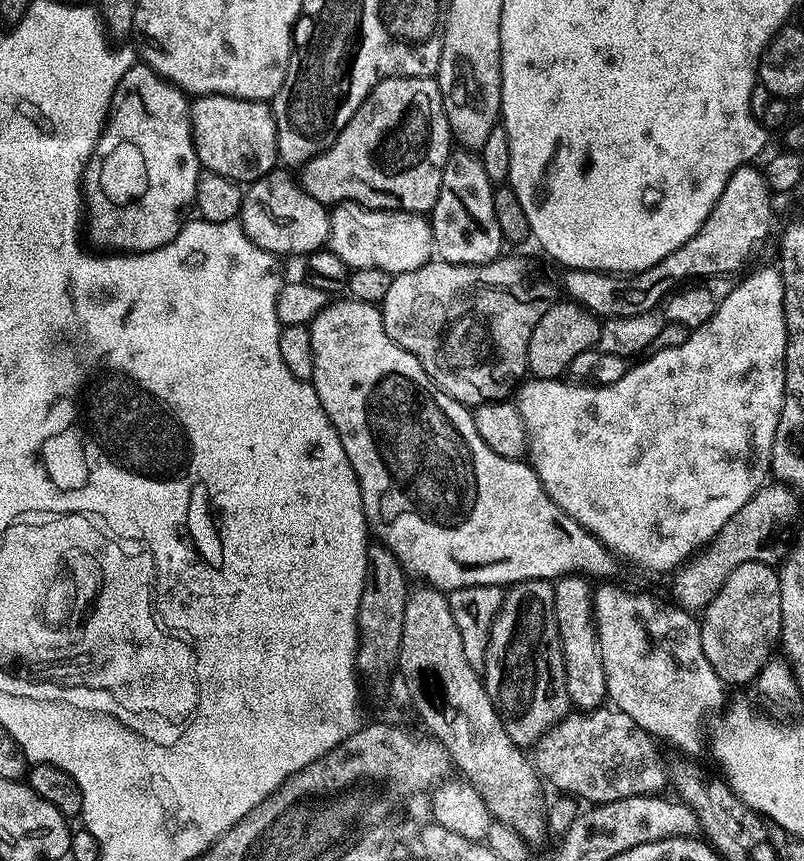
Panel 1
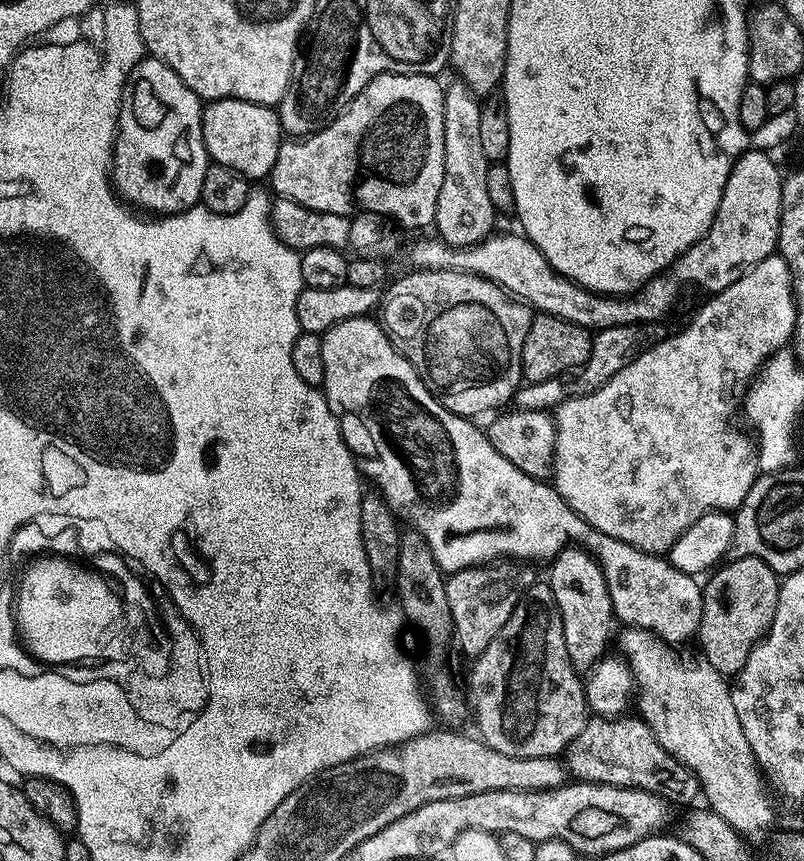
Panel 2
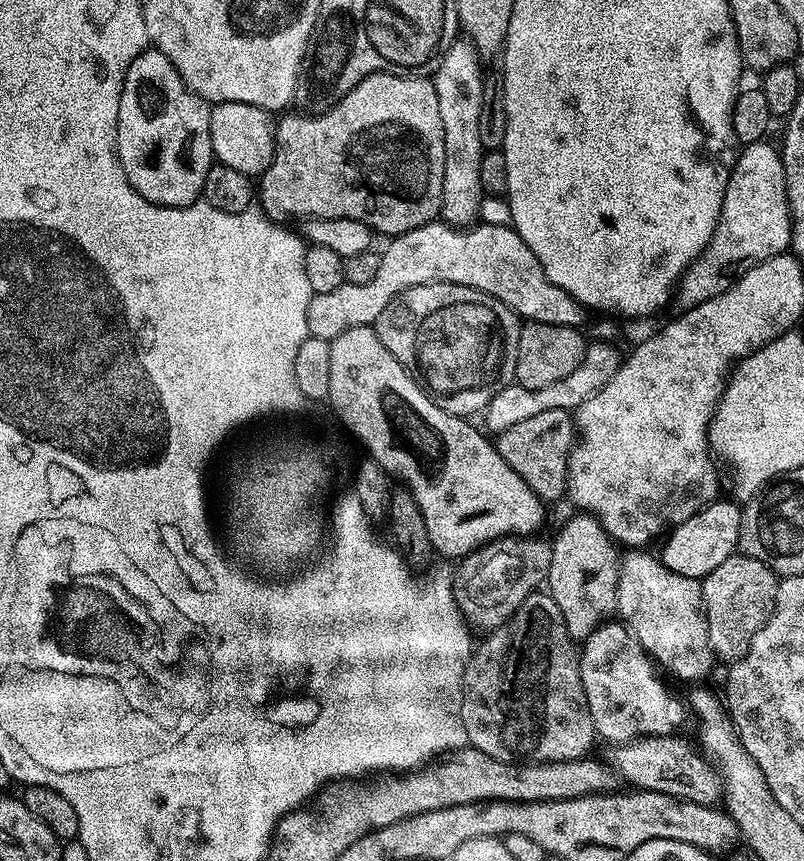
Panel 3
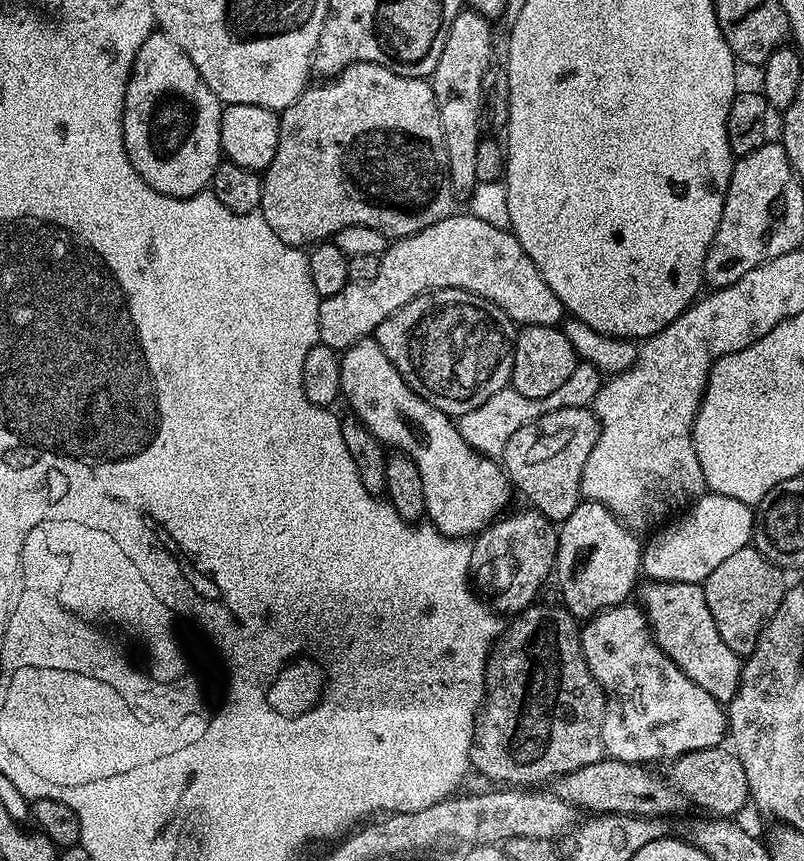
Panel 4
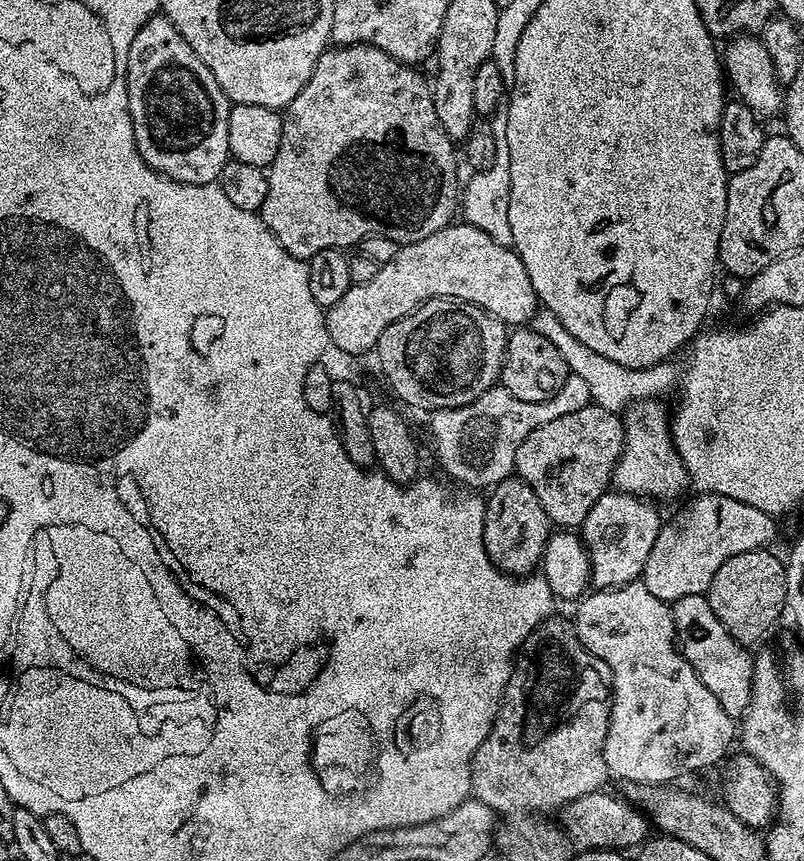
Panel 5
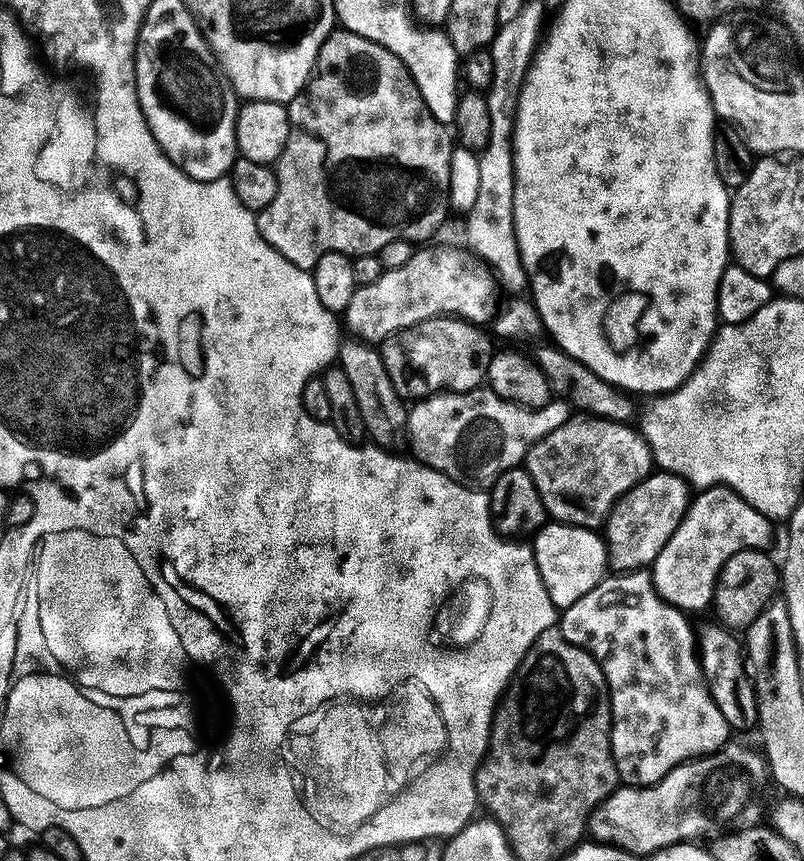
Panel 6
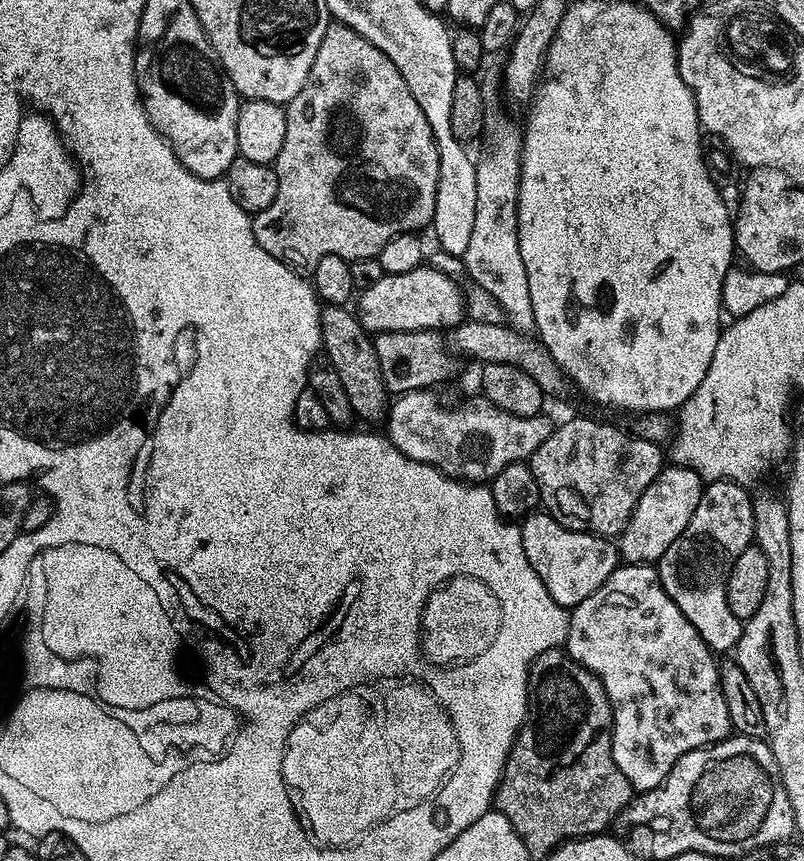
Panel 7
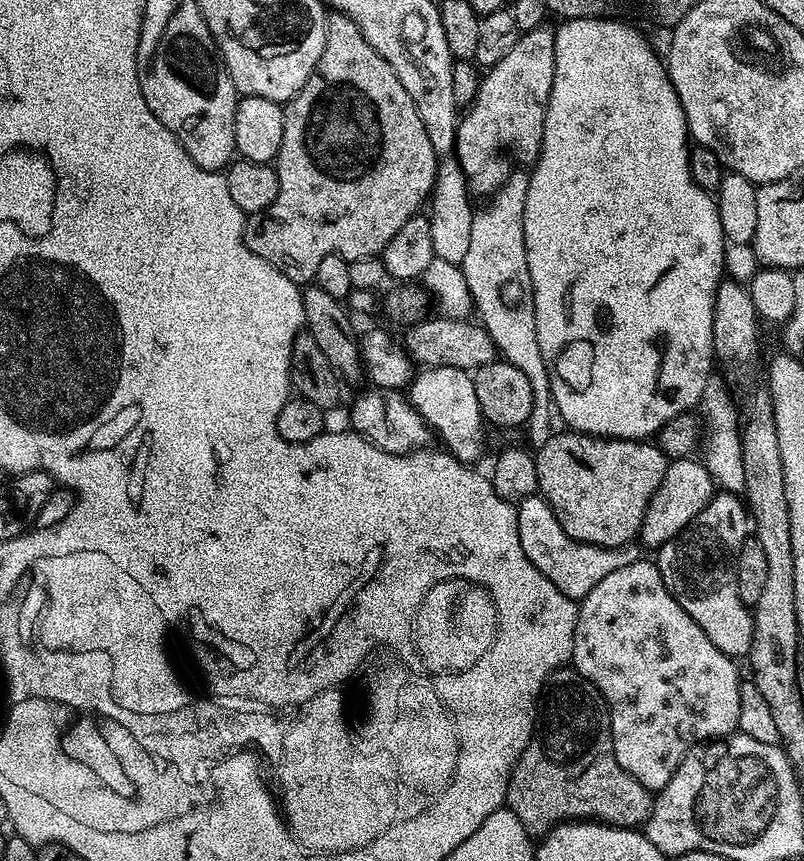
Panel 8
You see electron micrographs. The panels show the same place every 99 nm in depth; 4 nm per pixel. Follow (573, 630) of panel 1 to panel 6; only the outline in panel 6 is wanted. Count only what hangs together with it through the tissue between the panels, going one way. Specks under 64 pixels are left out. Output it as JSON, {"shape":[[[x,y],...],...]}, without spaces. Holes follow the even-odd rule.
{"shape":[[[656,470],[613,504],[602,524],[602,539],[607,545],[607,563],[613,573],[644,570],[656,561],[662,546],[688,511],[688,492],[689,485],[682,477]]]}

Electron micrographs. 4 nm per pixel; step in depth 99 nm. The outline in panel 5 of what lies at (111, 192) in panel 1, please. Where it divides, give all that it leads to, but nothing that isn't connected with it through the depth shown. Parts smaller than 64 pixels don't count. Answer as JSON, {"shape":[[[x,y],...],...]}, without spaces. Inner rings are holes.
{"shape":[[[163,14],[151,16],[138,30],[128,55],[128,109],[132,115],[134,138],[142,158],[153,170],[178,184],[210,184],[219,181],[220,172],[230,159],[228,119],[230,101],[210,74],[210,66],[194,54],[190,42]]]}

